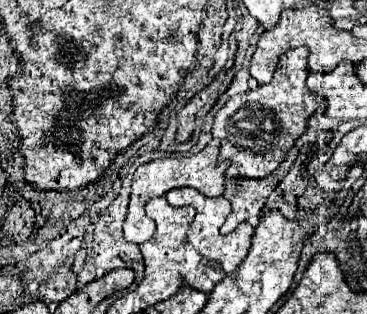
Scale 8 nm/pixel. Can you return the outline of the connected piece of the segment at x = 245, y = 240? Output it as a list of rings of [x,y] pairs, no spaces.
[[[173,188],[173,190],[169,190],[169,192],[165,194],[165,198],[167,198],[167,202],[173,204],[173,206],[185,206],[185,204],[189,204],[189,206],[193,206],[193,208],[197,210],[197,214],[195,214],[195,218],[193,218],[193,224],[191,224],[191,228],[189,228],[189,242],[191,242],[197,250],[201,250],[201,254],[203,254],[205,258],[219,262],[225,272],[233,272],[233,270],[245,260],[245,256],[247,256],[247,252],[249,252],[249,248],[251,248],[253,226],[251,226],[249,222],[243,222],[243,224],[239,224],[231,234],[223,236],[223,234],[219,232],[219,228],[223,226],[225,218],[231,214],[231,204],[229,204],[225,198],[207,198],[207,196],[203,196],[201,192],[197,192],[197,190],[193,190],[193,188],[177,188],[177,190]]]

